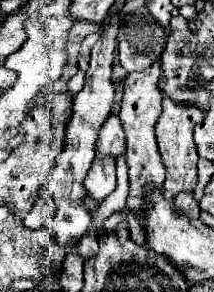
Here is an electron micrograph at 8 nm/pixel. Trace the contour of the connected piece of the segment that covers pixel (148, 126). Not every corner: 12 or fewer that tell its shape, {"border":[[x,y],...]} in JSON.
{"border":[[162,64],[124,80],[130,196],[142,214],[144,184],[164,184],[154,126],[162,112]]}

